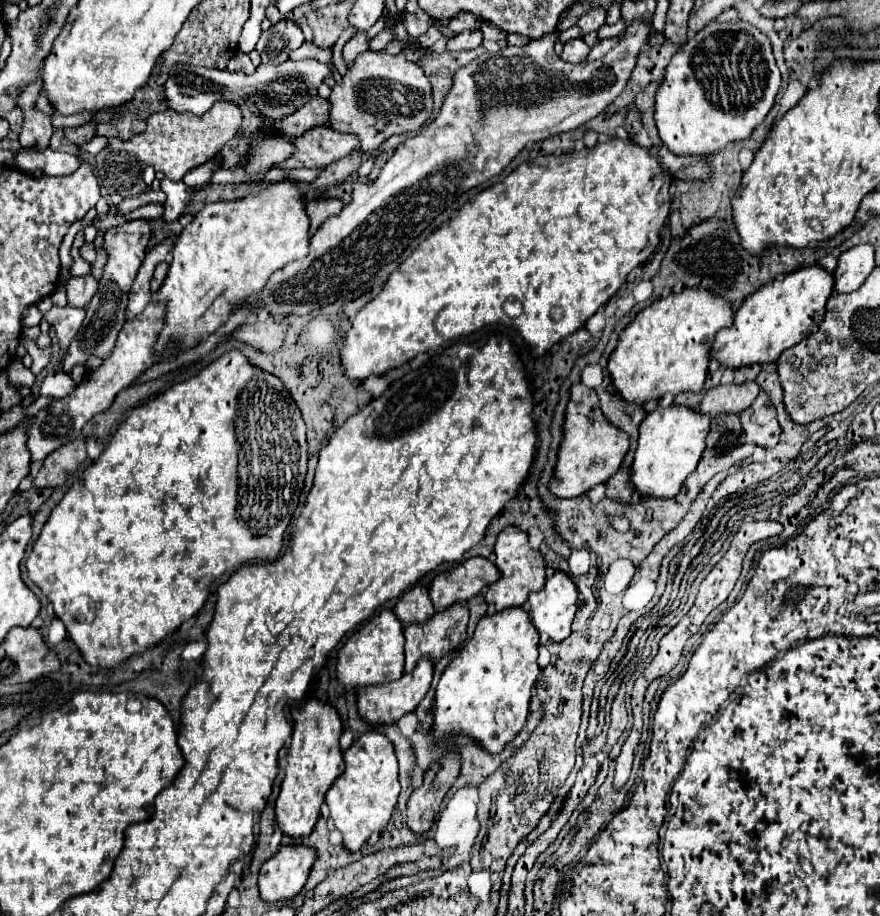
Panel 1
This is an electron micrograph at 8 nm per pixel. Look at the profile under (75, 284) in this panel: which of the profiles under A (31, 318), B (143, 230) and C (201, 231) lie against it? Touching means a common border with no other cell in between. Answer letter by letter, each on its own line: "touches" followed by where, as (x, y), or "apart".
A: apart
B: touches (93, 295)
C: apart

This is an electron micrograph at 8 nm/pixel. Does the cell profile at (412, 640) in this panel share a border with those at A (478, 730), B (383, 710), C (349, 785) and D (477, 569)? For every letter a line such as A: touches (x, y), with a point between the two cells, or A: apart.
A: touches (462, 646)
B: touches (417, 662)
C: apart
D: touches (450, 605)

